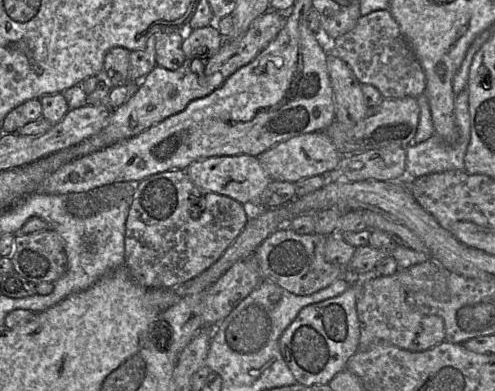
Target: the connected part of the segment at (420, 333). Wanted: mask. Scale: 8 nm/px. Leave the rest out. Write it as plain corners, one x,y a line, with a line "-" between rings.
394,275
362,277
365,277
365,281
356,301
360,327
359,350
365,350
372,343
382,340
410,352
422,352
445,340
443,319
435,315
421,317
407,303
407,292

